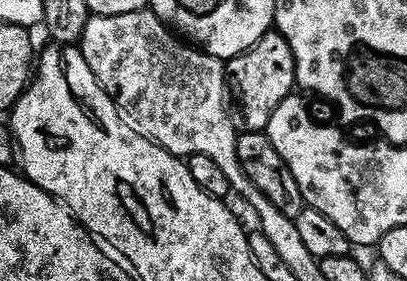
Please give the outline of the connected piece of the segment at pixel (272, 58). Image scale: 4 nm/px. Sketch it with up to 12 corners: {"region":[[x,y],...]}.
{"region":[[271,28],[225,63],[245,129],[265,131],[295,89],[296,60]]}

